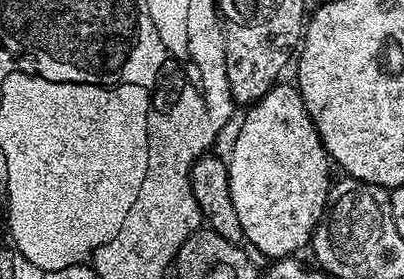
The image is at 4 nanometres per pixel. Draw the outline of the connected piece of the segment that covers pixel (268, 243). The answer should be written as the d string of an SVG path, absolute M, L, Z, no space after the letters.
M293 84L273 85L254 105L245 110L246 118L234 137L234 146L228 156L232 207L247 242L254 244L269 259L290 259L297 249L311 244L314 229L320 223L322 212L326 210L326 200L330 194L332 162L322 146L320 135L304 107L304 99Z

